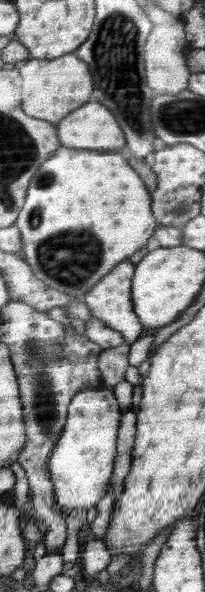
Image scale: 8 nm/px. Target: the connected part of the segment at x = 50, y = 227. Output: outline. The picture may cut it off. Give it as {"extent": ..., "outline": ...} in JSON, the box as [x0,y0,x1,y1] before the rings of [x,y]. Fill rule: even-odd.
{"extent":[17,145,156,298],"outline":[[[62,145],[58,151],[52,153],[50,159],[44,162],[44,166],[40,169],[36,178],[32,179],[32,184],[28,193],[28,200],[20,213],[20,218],[17,225],[22,230],[23,240],[25,248],[22,251],[25,260],[31,265],[31,268],[43,281],[45,281],[51,288],[59,289],[62,293],[67,293],[73,298],[81,298],[88,293],[99,283],[99,280],[104,278],[112,271],[112,269],[118,267],[124,260],[130,260],[136,252],[139,252],[140,248],[143,248],[148,240],[154,236],[154,228],[156,228],[156,220],[150,212],[150,194],[146,192],[146,185],[143,182],[143,178],[139,176],[139,173],[132,168],[129,156],[125,152],[114,151],[102,151],[92,149],[79,149],[68,148],[68,146]]]}

